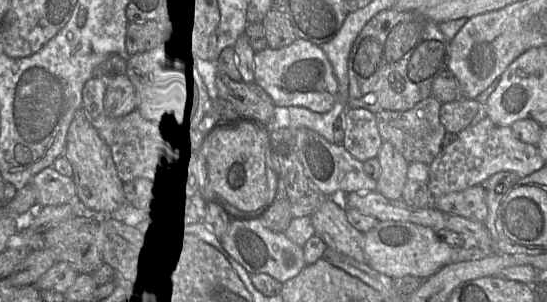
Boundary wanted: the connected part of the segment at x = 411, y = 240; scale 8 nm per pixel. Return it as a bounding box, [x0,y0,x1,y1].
[364,221,454,279]

